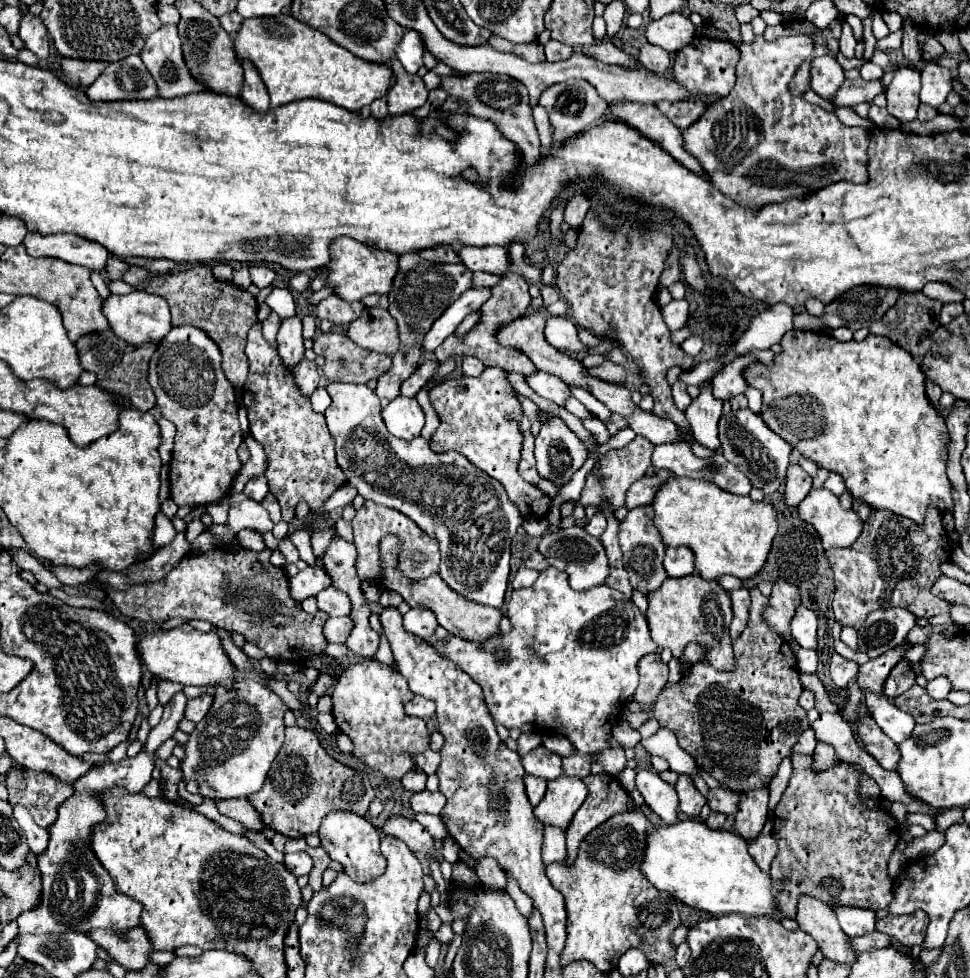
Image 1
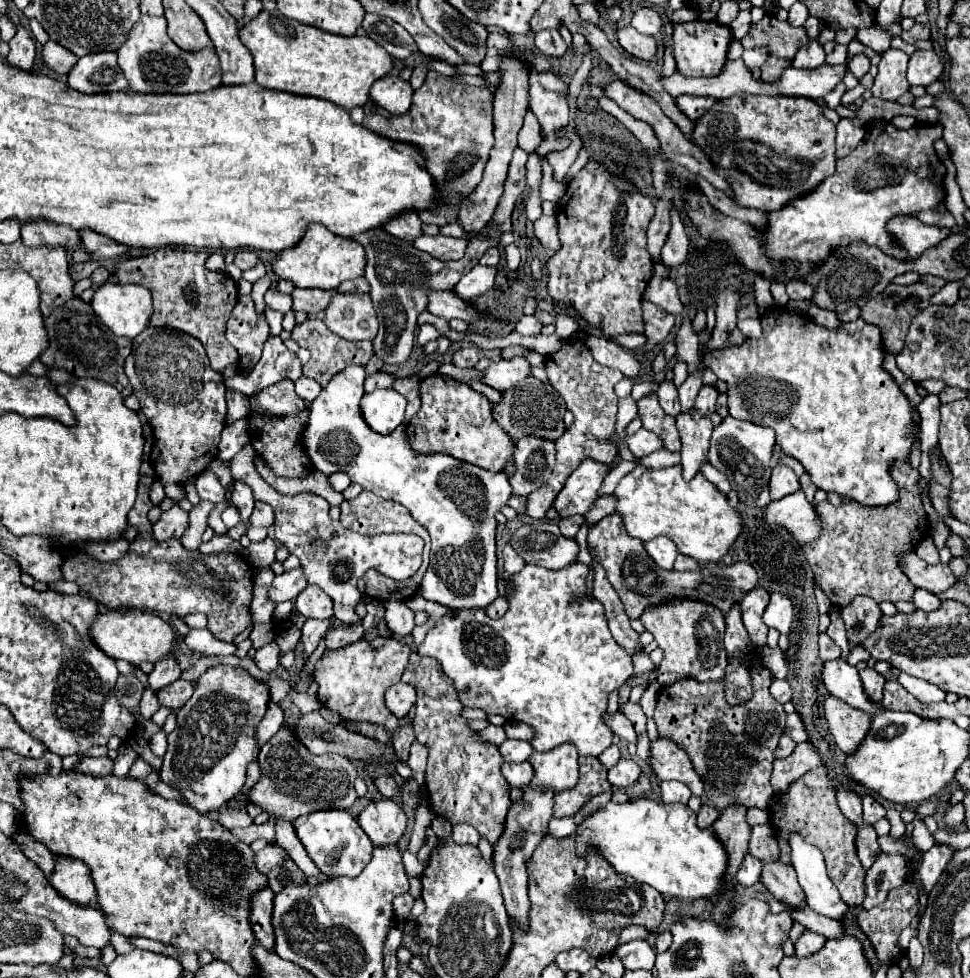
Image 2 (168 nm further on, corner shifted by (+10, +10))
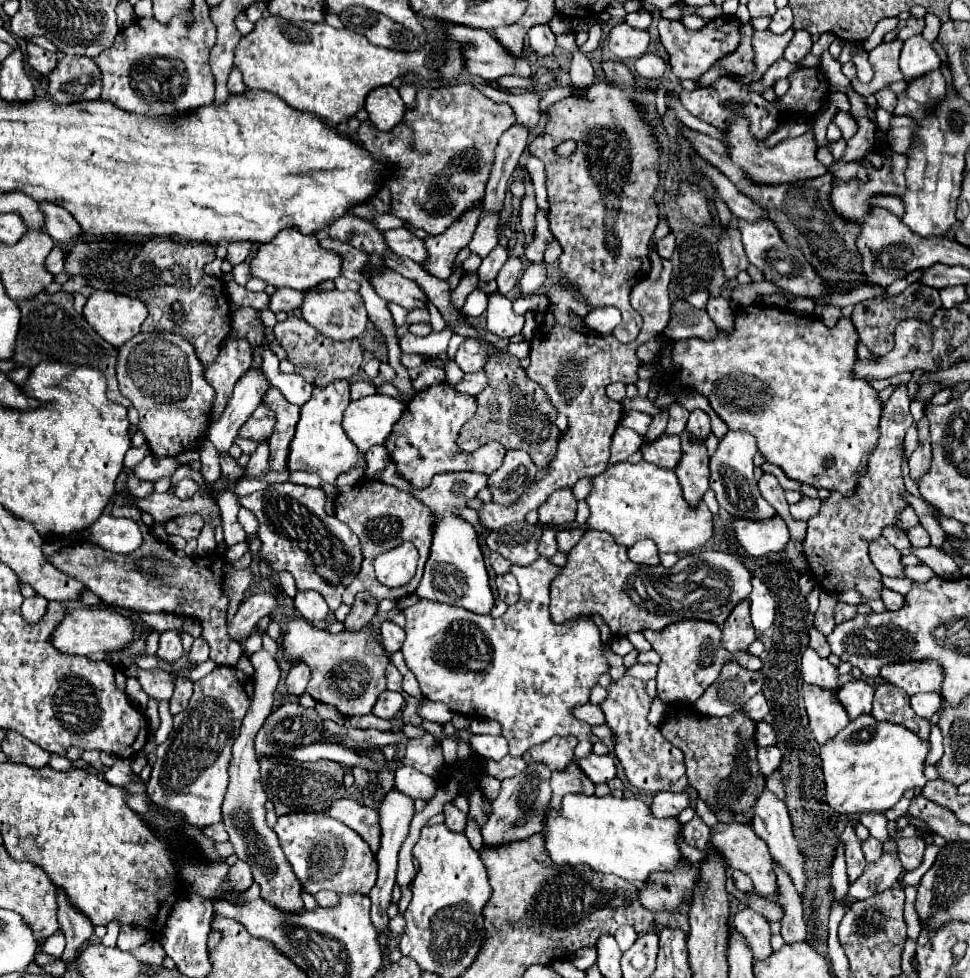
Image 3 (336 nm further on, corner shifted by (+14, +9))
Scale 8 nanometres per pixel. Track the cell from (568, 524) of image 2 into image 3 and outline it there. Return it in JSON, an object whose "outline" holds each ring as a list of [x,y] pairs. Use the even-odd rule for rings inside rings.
{"outline":[[[546,527],[546,529],[544,529],[542,541],[540,541],[540,553],[542,553],[544,557],[552,557],[552,555],[558,553],[556,535],[558,535],[558,531],[556,531],[554,527]]]}

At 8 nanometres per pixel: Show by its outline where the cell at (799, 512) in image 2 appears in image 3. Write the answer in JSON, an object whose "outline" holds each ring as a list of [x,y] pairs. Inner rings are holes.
{"outline":[[[774,515],[774,519],[764,521],[738,519],[734,523],[734,531],[740,545],[754,557],[766,555],[770,551],[784,551],[786,543],[790,541],[788,525],[780,515]]]}

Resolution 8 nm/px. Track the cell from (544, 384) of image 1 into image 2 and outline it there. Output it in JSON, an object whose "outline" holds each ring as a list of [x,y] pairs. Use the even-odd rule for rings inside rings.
{"outline":[[[512,358],[512,360],[498,360],[490,362],[490,366],[482,372],[482,384],[494,388],[494,390],[508,390],[510,386],[516,386],[522,378],[530,376],[530,364],[526,358]]]}

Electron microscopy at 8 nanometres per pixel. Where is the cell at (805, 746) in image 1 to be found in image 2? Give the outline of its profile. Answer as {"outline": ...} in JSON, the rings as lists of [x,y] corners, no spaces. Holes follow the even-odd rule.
{"outline":[[[782,736],[780,742],[778,742],[778,748],[774,750],[774,758],[786,758],[786,756],[790,756],[794,752],[794,748],[796,748],[796,742],[792,738]]]}

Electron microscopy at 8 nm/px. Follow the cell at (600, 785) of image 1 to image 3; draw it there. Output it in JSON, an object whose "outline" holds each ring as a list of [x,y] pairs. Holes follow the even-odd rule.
{"outline":[[[570,763],[566,767],[566,771],[552,775],[552,801],[550,801],[550,805],[560,811],[562,797],[568,793],[584,793],[584,795],[594,793],[594,783],[590,783],[586,773],[576,763]]]}

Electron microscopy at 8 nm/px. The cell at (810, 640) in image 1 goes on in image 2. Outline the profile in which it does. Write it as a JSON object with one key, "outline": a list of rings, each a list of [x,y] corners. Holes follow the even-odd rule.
{"outline":[[[770,592],[770,602],[768,602],[766,610],[764,610],[762,620],[764,620],[764,624],[768,628],[774,628],[774,630],[778,630],[782,634],[788,634],[790,626],[792,626],[792,620],[794,620],[792,602],[784,594]]]}

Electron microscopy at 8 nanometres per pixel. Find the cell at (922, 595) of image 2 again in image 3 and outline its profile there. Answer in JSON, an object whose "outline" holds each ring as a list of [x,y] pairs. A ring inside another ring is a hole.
{"outline":[[[890,589],[882,591],[882,601],[886,603],[886,609],[888,609],[888,611],[898,611],[898,607],[902,607],[904,599],[906,599],[906,597],[900,595],[898,591],[890,591]]]}

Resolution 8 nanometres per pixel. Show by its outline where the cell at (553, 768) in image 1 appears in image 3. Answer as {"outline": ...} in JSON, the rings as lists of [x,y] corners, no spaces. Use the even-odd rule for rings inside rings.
{"outline":[[[476,735],[476,737],[472,737],[472,749],[484,759],[502,759],[510,751],[510,747],[502,735],[500,737]]]}

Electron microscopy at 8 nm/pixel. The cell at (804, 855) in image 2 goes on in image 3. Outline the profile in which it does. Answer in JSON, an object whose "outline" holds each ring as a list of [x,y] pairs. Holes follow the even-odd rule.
{"outline":[[[764,789],[764,793],[760,795],[756,807],[754,807],[754,817],[752,817],[752,829],[758,833],[758,837],[762,837],[768,847],[770,847],[770,853],[774,857],[774,861],[792,877],[792,883],[796,887],[796,891],[800,895],[806,893],[806,887],[808,887],[808,877],[806,877],[806,859],[802,857],[800,853],[800,847],[798,847],[798,841],[794,839],[794,831],[792,831],[792,823],[790,823],[790,817],[788,817],[788,809],[786,809],[786,803],[780,801],[776,795],[772,795],[770,791]]]}

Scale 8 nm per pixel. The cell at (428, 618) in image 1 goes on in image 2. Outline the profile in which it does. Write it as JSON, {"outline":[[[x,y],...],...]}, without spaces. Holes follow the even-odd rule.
{"outline":[[[388,600],[384,604],[384,608],[386,608],[384,620],[386,620],[388,630],[398,638],[408,636],[412,632],[412,628],[414,628],[414,612],[406,606],[406,602]]]}

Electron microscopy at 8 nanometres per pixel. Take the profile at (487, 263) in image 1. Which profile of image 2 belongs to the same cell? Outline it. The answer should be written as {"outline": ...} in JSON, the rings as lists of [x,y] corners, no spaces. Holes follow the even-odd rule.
{"outline":[[[422,234],[412,242],[412,246],[420,252],[430,254],[432,258],[438,258],[438,260],[458,260],[464,256],[466,240],[448,238],[442,234],[436,234],[436,236],[424,236]]]}

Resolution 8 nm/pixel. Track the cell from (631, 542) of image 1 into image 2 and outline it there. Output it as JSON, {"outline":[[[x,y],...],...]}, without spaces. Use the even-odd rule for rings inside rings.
{"outline":[[[610,514],[602,522],[598,522],[598,526],[590,528],[588,552],[592,560],[602,564],[602,568],[606,570],[608,582],[618,592],[624,604],[624,612],[630,620],[640,618],[648,606],[658,606],[678,598],[698,600],[718,608],[722,614],[728,614],[730,608],[738,604],[746,592],[758,586],[758,574],[746,562],[736,562],[730,566],[706,562],[700,564],[698,570],[686,572],[686,576],[682,576],[682,572],[676,570],[662,570],[660,566],[654,566],[652,558],[644,550],[644,544],[636,538],[630,538],[626,530],[622,530],[622,520],[618,518],[618,514]]]}

